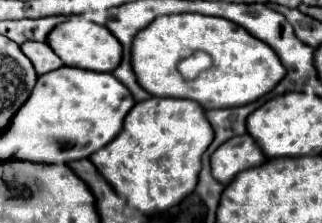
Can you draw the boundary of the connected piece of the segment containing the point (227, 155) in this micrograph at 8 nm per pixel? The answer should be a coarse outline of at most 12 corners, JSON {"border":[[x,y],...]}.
{"border":[[250,135],[224,141],[210,157],[212,177],[228,185],[266,155]]}

